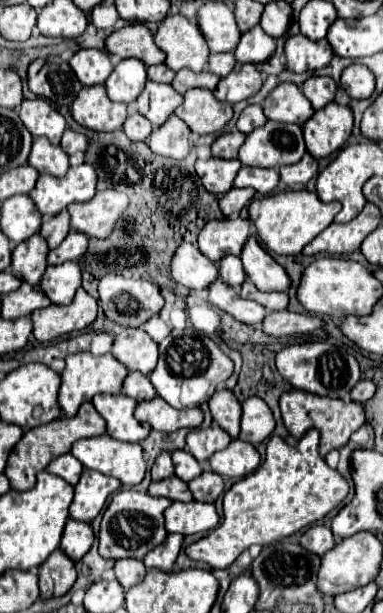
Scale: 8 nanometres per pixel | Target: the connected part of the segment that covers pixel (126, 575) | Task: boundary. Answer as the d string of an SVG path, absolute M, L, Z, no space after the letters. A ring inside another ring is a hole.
M118 559L114 563L114 573L116 573L118 583L124 589L128 589L128 587L132 587L132 585L136 585L136 583L140 583L144 579L146 567L138 559Z

